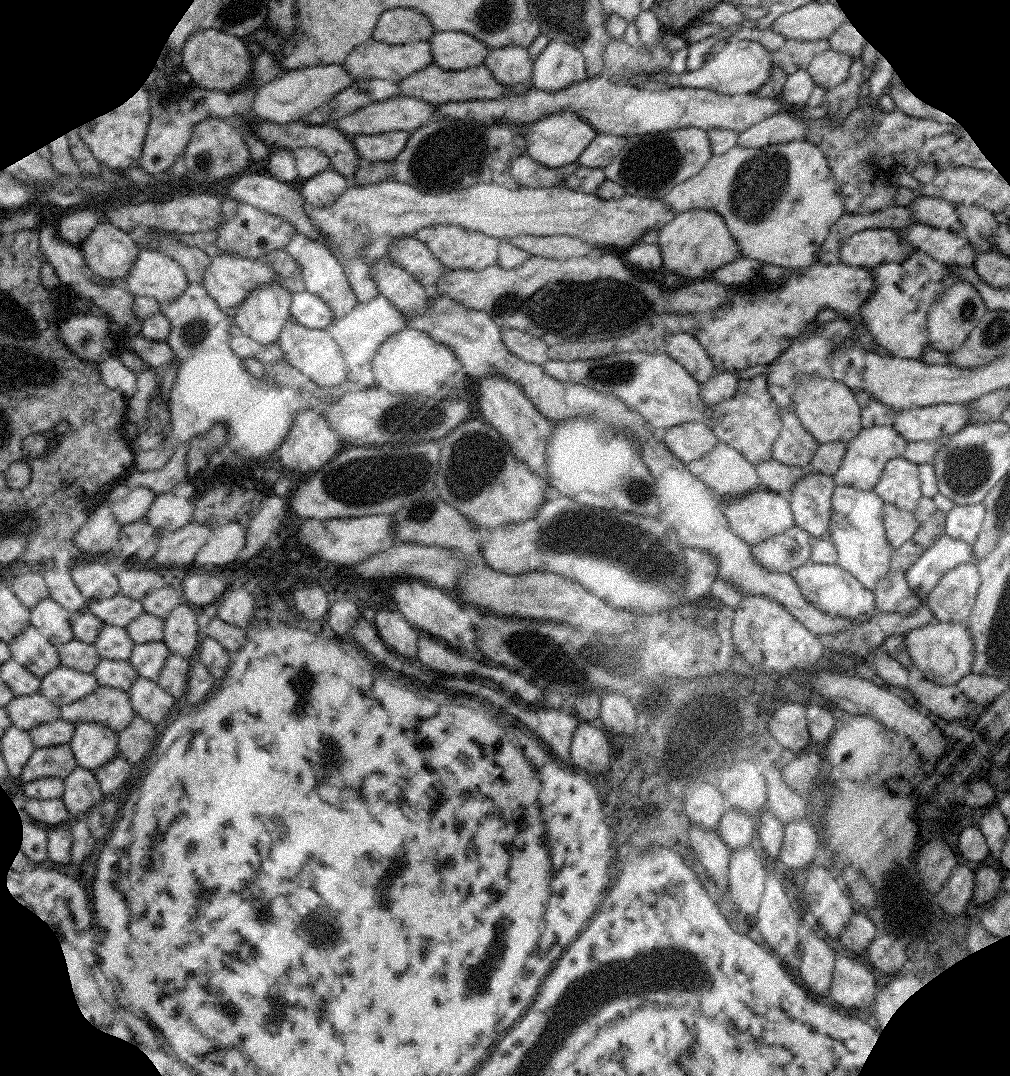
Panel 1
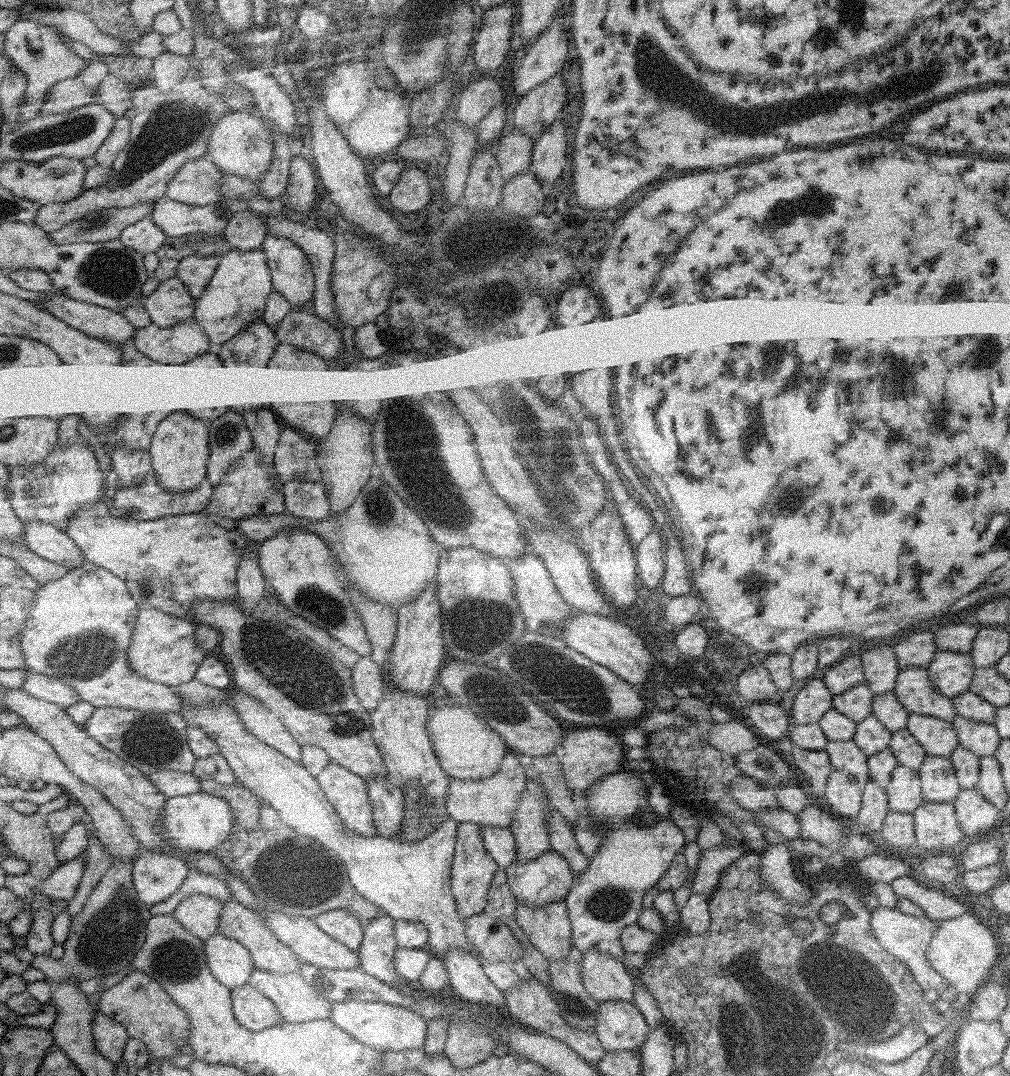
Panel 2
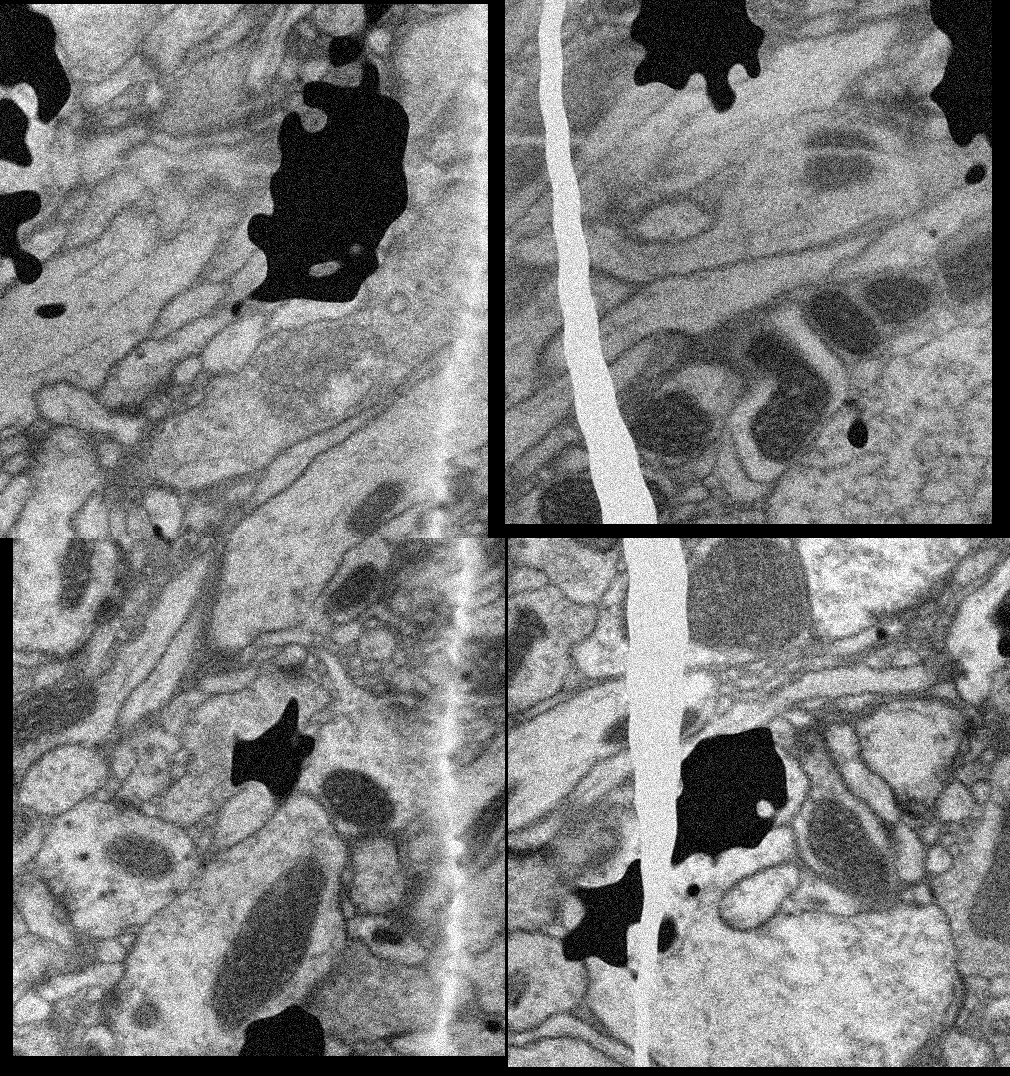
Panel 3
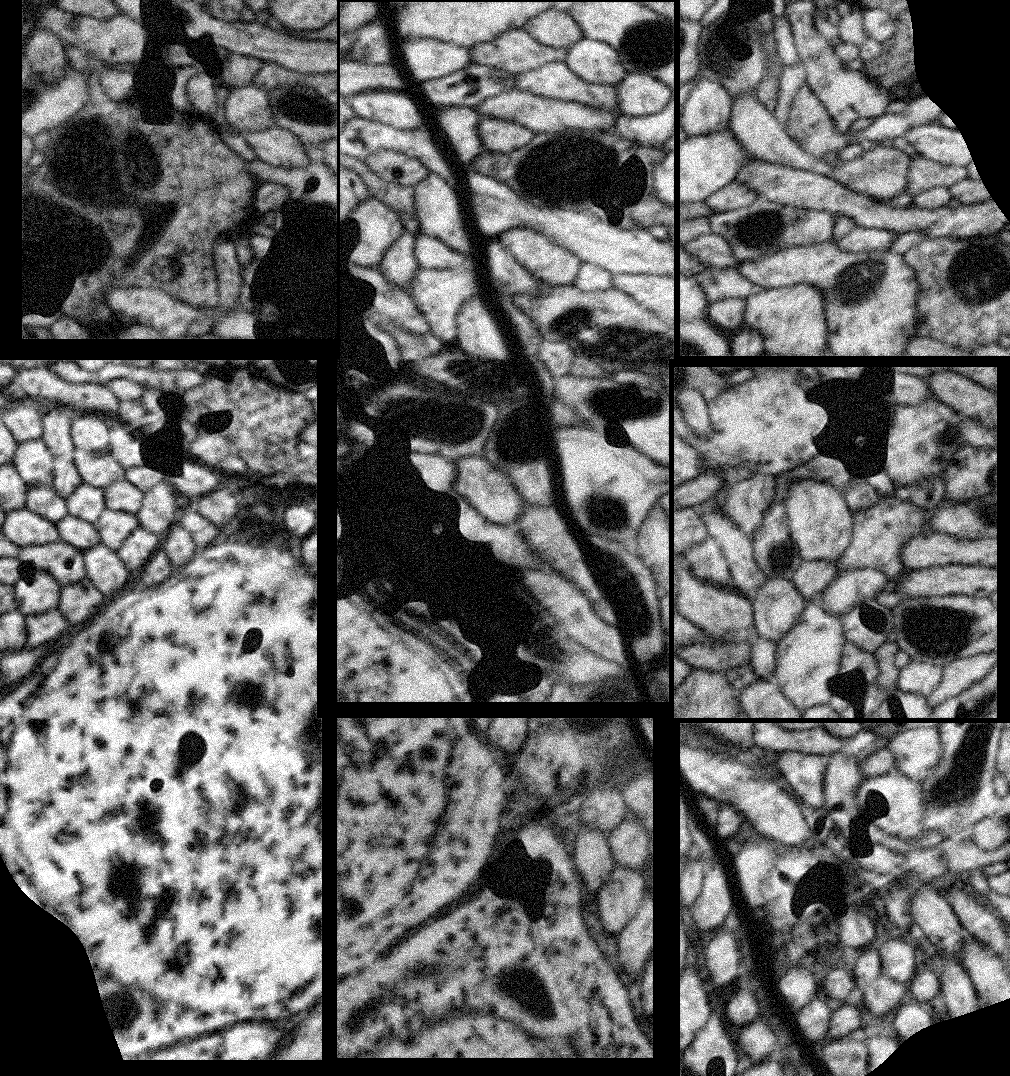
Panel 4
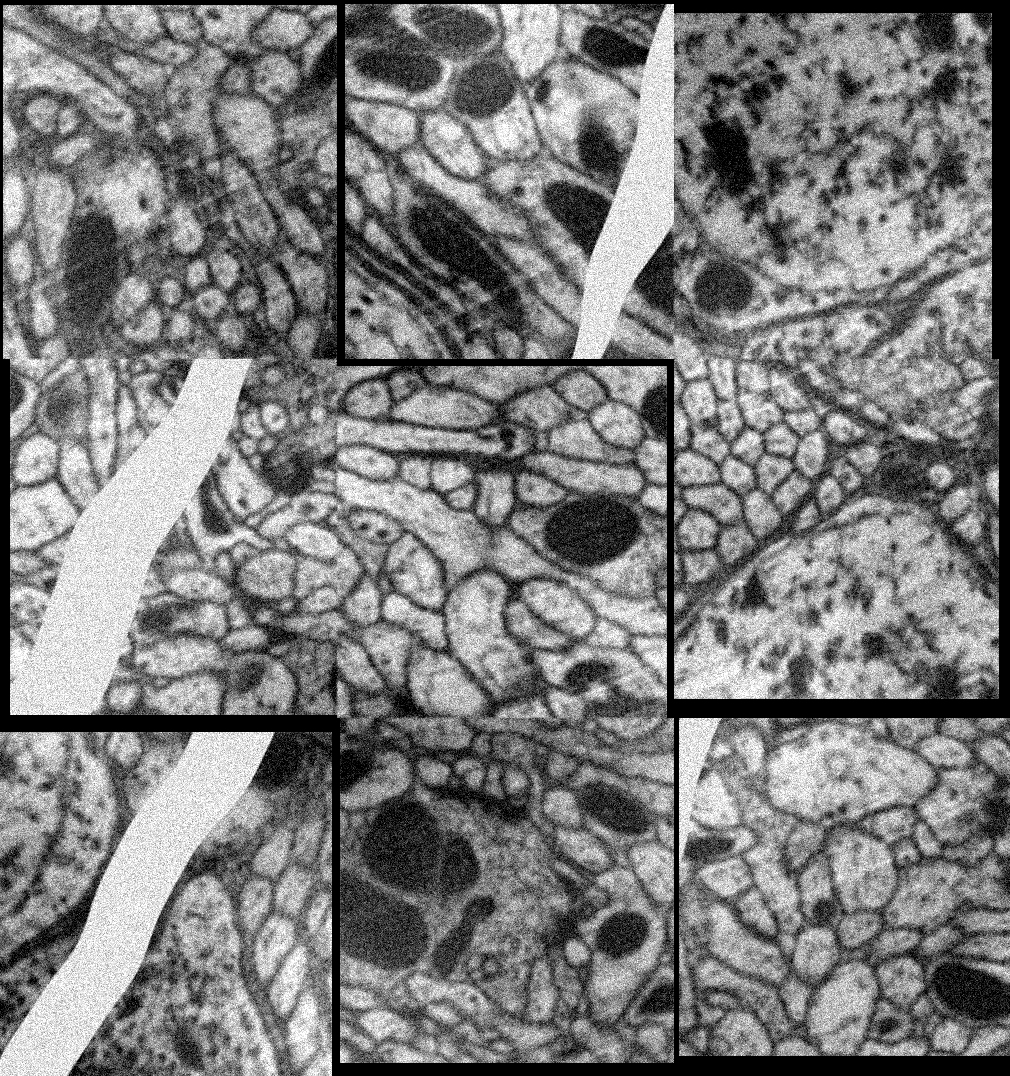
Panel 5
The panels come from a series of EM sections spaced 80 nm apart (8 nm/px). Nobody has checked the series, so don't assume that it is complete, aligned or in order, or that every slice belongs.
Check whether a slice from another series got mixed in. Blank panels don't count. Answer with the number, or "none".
3

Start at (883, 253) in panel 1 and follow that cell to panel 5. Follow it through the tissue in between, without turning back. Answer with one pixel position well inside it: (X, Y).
(941, 751)

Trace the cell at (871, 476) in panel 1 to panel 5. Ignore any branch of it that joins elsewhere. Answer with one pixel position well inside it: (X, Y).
(891, 943)

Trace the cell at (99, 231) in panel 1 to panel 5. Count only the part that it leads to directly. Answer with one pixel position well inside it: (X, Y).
(561, 806)

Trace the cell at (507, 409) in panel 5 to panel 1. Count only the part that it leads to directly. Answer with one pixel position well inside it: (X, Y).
(368, 60)

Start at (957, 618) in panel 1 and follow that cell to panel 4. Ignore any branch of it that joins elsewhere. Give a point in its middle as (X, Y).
(915, 750)

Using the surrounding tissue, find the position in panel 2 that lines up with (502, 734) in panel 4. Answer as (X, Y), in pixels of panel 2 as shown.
(582, 311)

